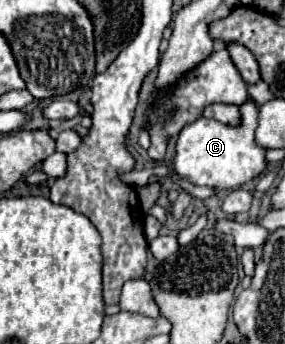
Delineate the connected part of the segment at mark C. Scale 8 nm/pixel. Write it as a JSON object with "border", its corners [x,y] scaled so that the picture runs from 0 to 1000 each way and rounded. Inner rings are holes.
{"border":[[[870,291],[842,308],[842,360],[807,366],[744,343],[695,343],[660,360],[618,413],[618,448],[604,459],[604,488],[646,523],[688,541],[737,541],[772,552],[821,552],[912,512],[933,483],[933,430],[898,419],[891,378],[905,366],[905,302]]]}

